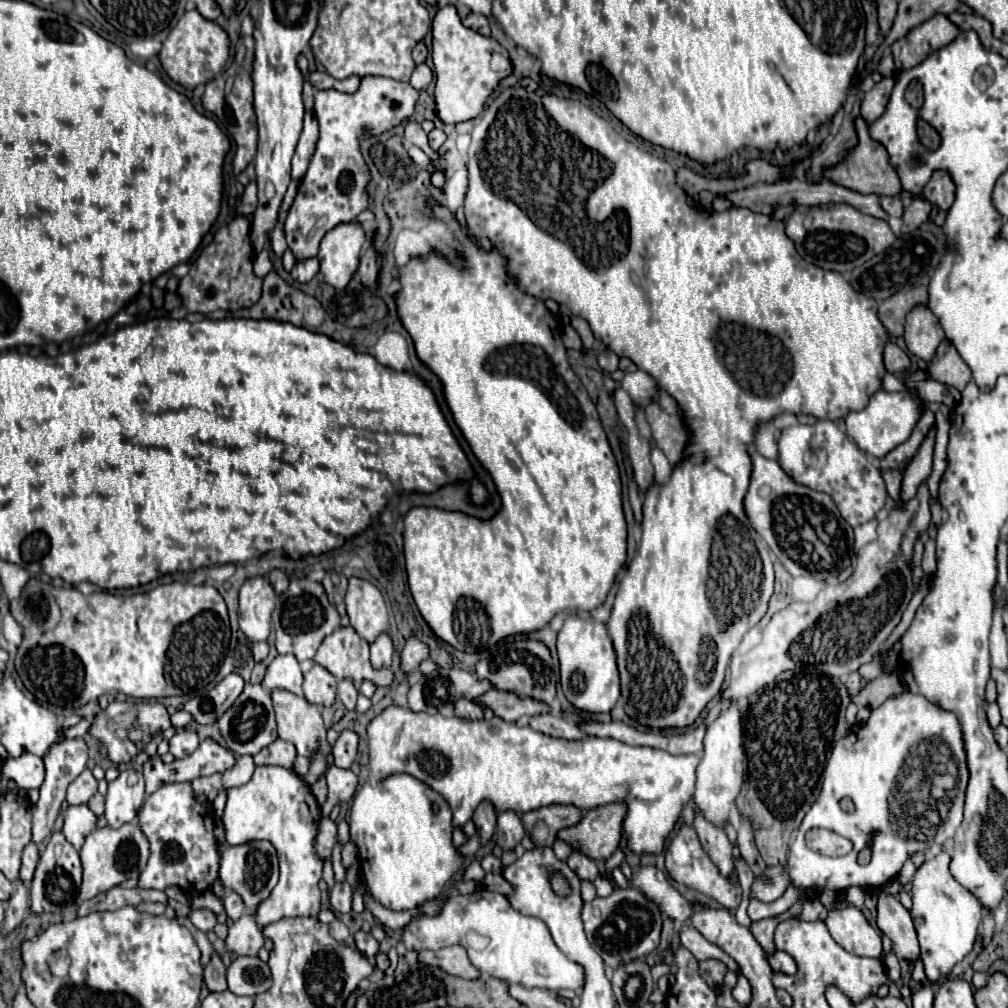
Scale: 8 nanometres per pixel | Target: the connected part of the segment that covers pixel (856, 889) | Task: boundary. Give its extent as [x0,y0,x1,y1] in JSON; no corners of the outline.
[825,886,881,958]

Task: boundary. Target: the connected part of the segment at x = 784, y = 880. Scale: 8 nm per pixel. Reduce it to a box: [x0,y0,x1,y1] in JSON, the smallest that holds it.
[749,866,791,902]

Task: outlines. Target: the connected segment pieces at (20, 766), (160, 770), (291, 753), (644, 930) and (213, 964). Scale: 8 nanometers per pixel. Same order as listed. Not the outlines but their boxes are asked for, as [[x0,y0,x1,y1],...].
[[3,754,45,790],[143,738,235,794],[253,738,297,768],[581,882,663,968],[205,952,227,992]]

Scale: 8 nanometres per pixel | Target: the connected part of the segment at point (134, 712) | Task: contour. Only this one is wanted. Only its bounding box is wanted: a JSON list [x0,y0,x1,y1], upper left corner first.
[89,700,191,764]

